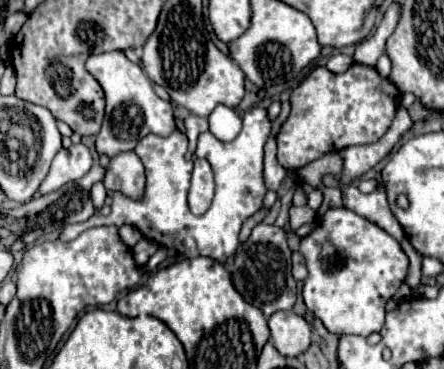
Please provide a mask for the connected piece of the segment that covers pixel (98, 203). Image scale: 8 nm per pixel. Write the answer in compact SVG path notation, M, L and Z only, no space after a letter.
M98 182L93 185L91 189L91 199L96 209L101 209L105 203L107 197L107 190L102 182Z

